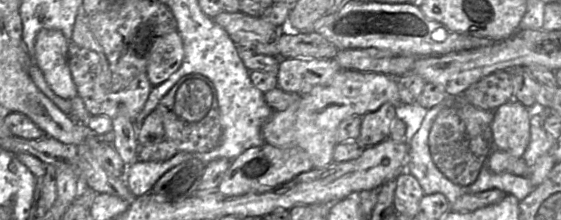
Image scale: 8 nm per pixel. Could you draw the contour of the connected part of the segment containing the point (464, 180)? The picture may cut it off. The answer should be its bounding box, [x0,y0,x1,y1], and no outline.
[429,95,494,186]

